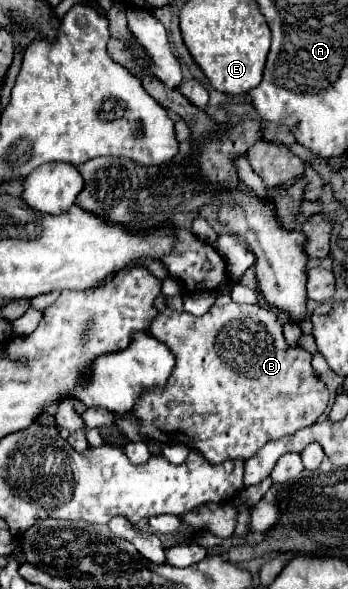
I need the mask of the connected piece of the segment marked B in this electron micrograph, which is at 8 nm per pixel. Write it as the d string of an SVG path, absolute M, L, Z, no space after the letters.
M230 302L222 308L218 306L212 306L204 316L192 316L188 312L162 312L158 314L152 324L150 324L150 334L164 342L174 358L176 358L176 366L168 378L168 382L164 386L160 386L158 390L160 392L148 392L144 390L138 398L136 398L136 404L134 404L134 416L138 418L138 424L140 424L140 434L148 440L156 440L156 442L162 442L162 444L184 444L196 452L200 452L210 464L220 464L224 460L248 460L250 456L256 454L256 450L260 450L266 442L270 442L272 438L282 438L282 436L288 436L288 434L294 434L298 432L300 428L306 428L314 422L318 422L318 418L324 414L326 410L326 404L328 404L328 388L326 384L322 382L322 378L314 372L312 368L312 354L306 352L304 348L294 348L290 346L284 336L282 336L282 322L278 318L278 314L274 310L270 310L268 306L262 306L262 304L236 304L236 302Z

